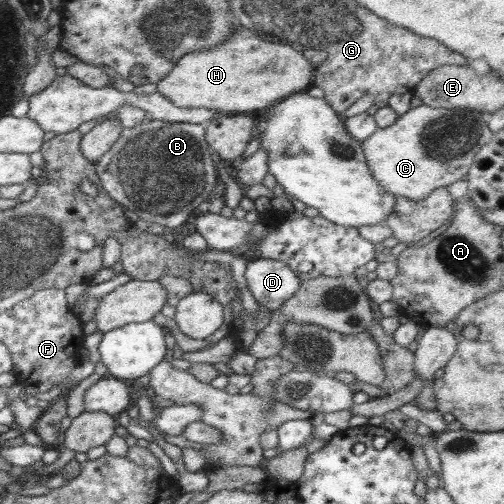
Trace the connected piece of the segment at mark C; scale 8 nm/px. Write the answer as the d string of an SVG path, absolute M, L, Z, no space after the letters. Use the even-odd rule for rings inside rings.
M424 103L410 108L392 126L379 128L361 141L366 165L392 195L425 200L434 190L465 178L476 153L492 138L494 132L487 125L490 117L490 113L468 108L434 108Z

